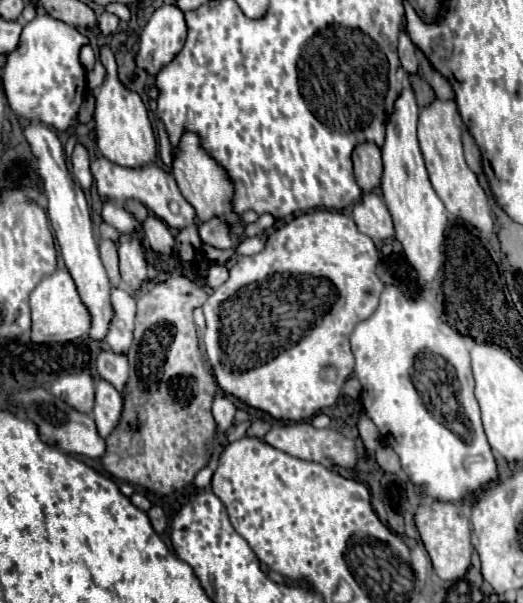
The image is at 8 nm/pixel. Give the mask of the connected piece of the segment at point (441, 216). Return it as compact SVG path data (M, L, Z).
M405 86L395 100L393 114L387 118L385 124L385 144L381 146L381 158L383 158L381 190L395 222L395 238L403 244L403 252L409 264L417 270L417 274L423 280L433 280L439 268L443 266L445 258L443 242L449 218L443 202L439 200L429 182L423 164L423 156L417 144L417 116L419 106L415 102L413 90L411 86Z

